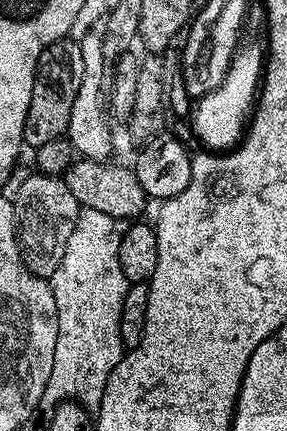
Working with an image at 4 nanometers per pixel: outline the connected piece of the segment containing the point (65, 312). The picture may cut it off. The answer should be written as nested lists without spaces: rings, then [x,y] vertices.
[[[91,209],[87,215],[88,217],[78,217],[75,221],[75,229],[71,229],[71,237],[67,237],[67,253],[63,253],[63,261],[59,269],[55,269],[51,280],[55,293],[55,309],[59,317],[59,337],[55,341],[55,361],[51,365],[51,377],[47,377],[47,389],[41,398],[41,407],[45,409],[58,407],[66,401],[76,401],[86,411],[96,412],[103,401],[107,377],[111,377],[123,354],[119,317],[123,309],[123,297],[129,292],[131,284],[119,265],[119,241],[123,241],[127,223],[124,219],[99,213],[99,209]]]

